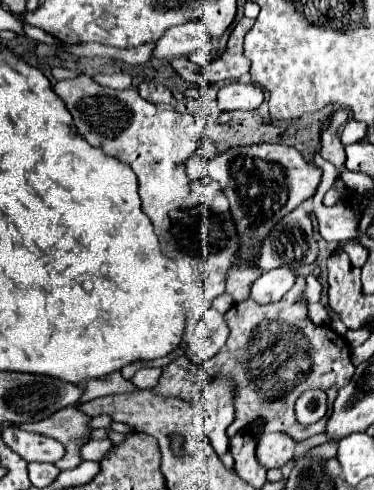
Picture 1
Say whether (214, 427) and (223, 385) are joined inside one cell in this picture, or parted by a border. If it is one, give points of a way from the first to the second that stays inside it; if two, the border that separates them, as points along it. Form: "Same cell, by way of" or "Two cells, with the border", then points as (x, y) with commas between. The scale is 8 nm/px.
Same cell, by way of (211, 411)

